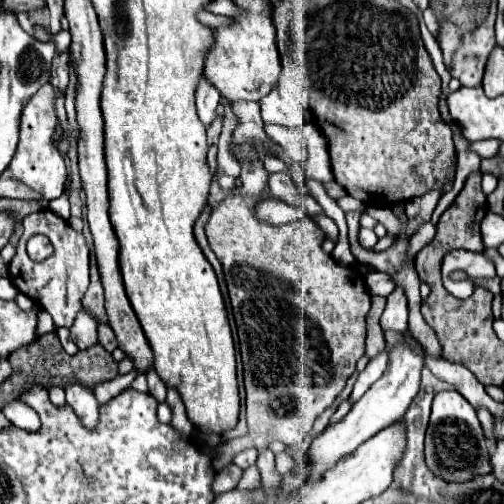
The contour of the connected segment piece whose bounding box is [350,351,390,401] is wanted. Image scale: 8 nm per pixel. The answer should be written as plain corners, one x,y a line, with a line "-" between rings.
384,351
382,355
374,357
374,359
366,365
364,371
360,371
358,381
356,381
356,385
354,385
354,391
352,391
352,395
350,395
352,401
358,401
358,399
370,389
370,385
384,375
384,371
388,369
388,359
390,359
390,355
388,355
388,351

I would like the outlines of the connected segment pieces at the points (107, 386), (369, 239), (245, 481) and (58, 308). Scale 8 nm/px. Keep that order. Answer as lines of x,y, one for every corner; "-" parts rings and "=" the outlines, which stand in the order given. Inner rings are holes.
132,369
132,371
126,373
126,375
118,375
118,377
110,379
110,381
102,381
102,385
94,385
94,395
96,395
98,403
102,405
102,403
110,401
110,399
116,397
120,391
124,391
126,387
130,387
130,383
134,381
136,375
138,375
138,371
=
360,229
358,239
360,239
360,245
366,247
366,249
372,249
378,243
378,237
376,237
376,233
372,229
=
252,465
250,469
244,471
238,487
240,487
240,489
256,489
258,485
260,485
260,471
258,471
256,465
=
50,209
36,211
24,217
24,235
20,237
20,243
16,247
16,255
8,263
8,275
12,283
20,289
20,293
26,293
32,297
32,301
48,311
56,323
56,327
70,327
76,313
82,309
82,295
90,283
88,279
88,247
84,243
82,233
76,233
60,215
56,215
-
32,235
46,235
54,245
54,255
48,257
42,263
36,263
26,253
26,241

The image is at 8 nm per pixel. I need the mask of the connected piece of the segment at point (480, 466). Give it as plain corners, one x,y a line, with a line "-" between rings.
440,391
434,397
426,431
426,463
446,481
466,481
474,475
490,473
490,455
484,431
474,407
458,391

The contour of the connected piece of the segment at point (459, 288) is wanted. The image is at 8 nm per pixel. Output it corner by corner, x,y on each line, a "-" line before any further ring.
450,251
442,263
442,281
448,293
466,299
476,287
476,279
496,277
494,263
484,253

